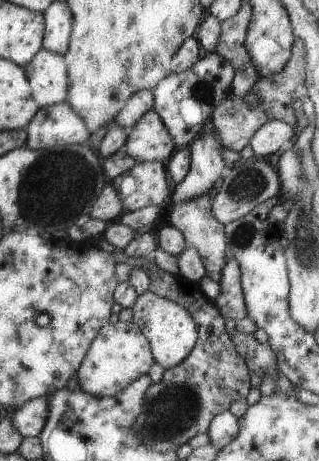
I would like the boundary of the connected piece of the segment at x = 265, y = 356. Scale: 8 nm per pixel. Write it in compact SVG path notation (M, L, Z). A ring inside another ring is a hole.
M234 332L231 343L234 343L236 352L246 363L248 372L261 375L268 375L272 379L277 379L276 375L276 356L267 343L258 343L252 334L240 334Z

